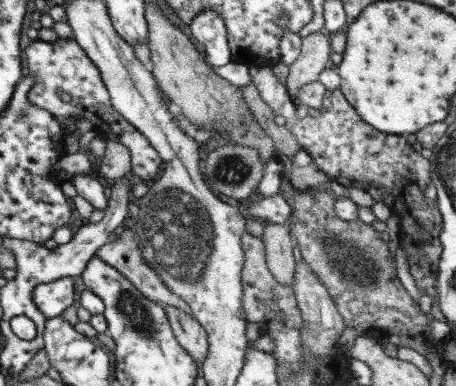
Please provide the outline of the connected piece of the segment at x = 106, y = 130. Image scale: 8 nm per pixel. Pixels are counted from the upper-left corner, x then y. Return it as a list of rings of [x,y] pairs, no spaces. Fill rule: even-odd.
[[[57,38],[54,42],[35,40],[29,43],[25,50],[25,65],[30,72],[33,83],[27,92],[27,99],[39,109],[48,111],[51,115],[61,118],[76,115],[89,121],[97,135],[105,141],[121,142],[130,153],[130,174],[133,181],[154,181],[163,164],[158,153],[151,144],[136,129],[129,125],[110,105],[110,97],[104,86],[101,74],[96,65],[84,54],[73,38]],[[58,93],[70,95],[70,101],[62,102]]]

